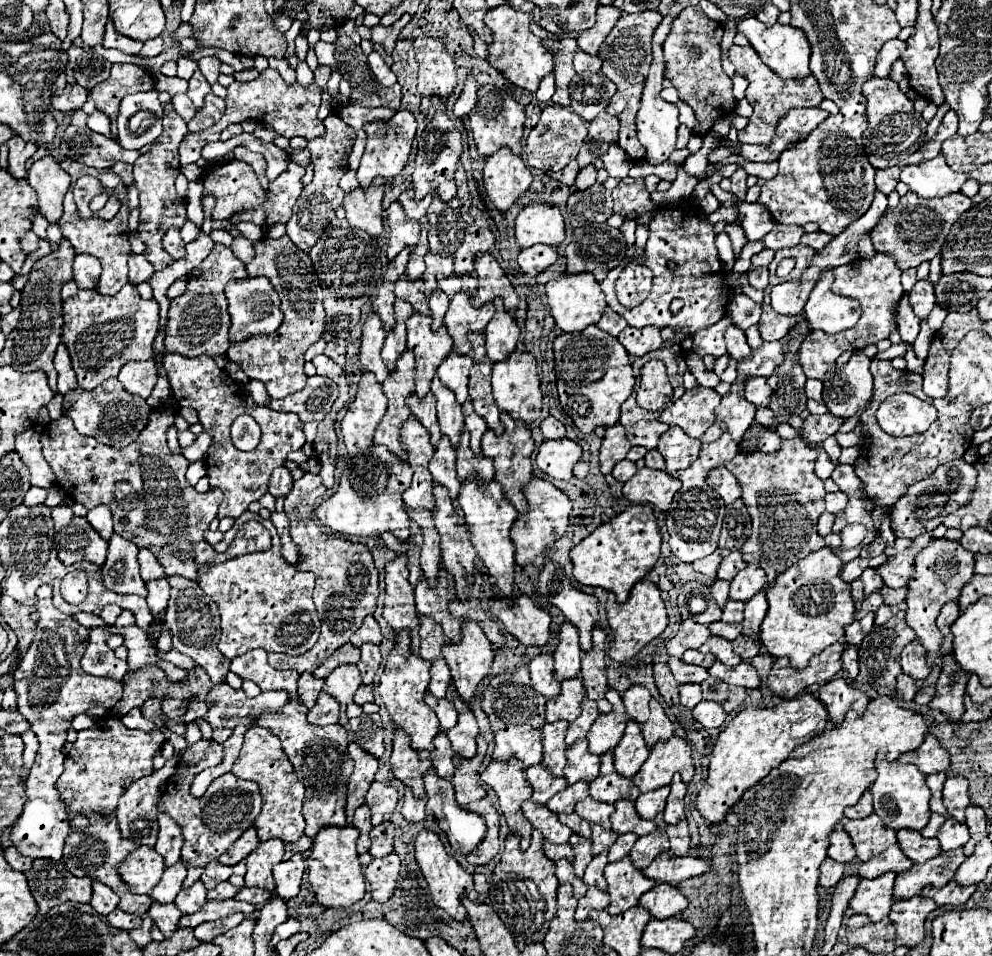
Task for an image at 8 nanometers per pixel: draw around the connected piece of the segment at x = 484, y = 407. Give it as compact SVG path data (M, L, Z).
M469 333L471 341L471 357L473 357L473 367L469 375L469 397L473 401L473 407L477 415L481 415L489 429L493 429L497 435L503 433L503 423L499 419L499 407L495 405L493 393L491 393L491 365L493 361L487 357L485 351L485 335L483 333Z

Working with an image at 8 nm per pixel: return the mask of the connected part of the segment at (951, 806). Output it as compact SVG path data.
M947 775L945 787L943 787L943 803L951 817L965 823L965 807L971 805L969 791L967 791L967 779L961 775Z

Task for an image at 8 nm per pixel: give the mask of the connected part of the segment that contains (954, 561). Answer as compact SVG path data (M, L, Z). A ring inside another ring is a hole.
M933 539L925 549L919 551L915 559L915 575L909 581L907 591L907 625L917 633L917 639L929 653L929 665L933 667L935 655L941 647L941 631L935 625L935 619L941 607L949 601L955 601L963 589L963 585L971 579L975 567L975 557L971 551L965 551L961 543L947 541L947 539Z

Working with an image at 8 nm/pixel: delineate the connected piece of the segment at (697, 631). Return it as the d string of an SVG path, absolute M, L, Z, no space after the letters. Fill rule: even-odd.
M685 619L677 635L667 643L667 653L681 659L687 649L699 649L711 637L707 625L697 625L691 619Z

